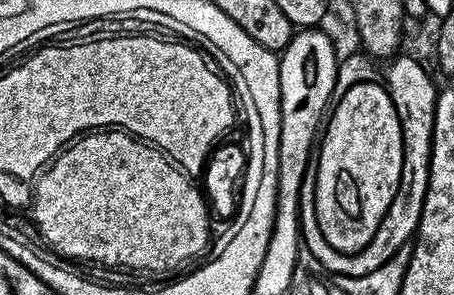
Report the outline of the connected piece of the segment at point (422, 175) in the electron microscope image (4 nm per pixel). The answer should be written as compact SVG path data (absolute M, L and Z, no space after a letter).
M354 52L346 55L339 63L336 74L335 88L329 98L329 106L337 106L339 100L359 82L375 82L385 87L389 99L393 102L395 112L399 116L401 125L401 143L403 144L403 164L401 175L395 196L371 240L362 250L354 254L339 252L327 244L322 229L319 228L316 208L316 185L318 156L324 133L329 127L329 117L325 115L319 120L318 134L312 141L313 151L308 160L307 175L300 192L300 208L298 210L301 219L301 233L303 246L306 251L313 254L319 264L331 273L339 273L343 276L358 278L375 272L375 268L383 268L391 256L399 252L399 248L410 245L411 239L416 235L417 225L423 212L423 200L427 196L427 184L429 183L429 165L431 164L431 148L433 147L433 121L435 120L435 108L437 107L438 87L435 88L430 76L427 74L426 65L404 54L396 55L382 72L380 65L374 64L369 56L363 52Z

